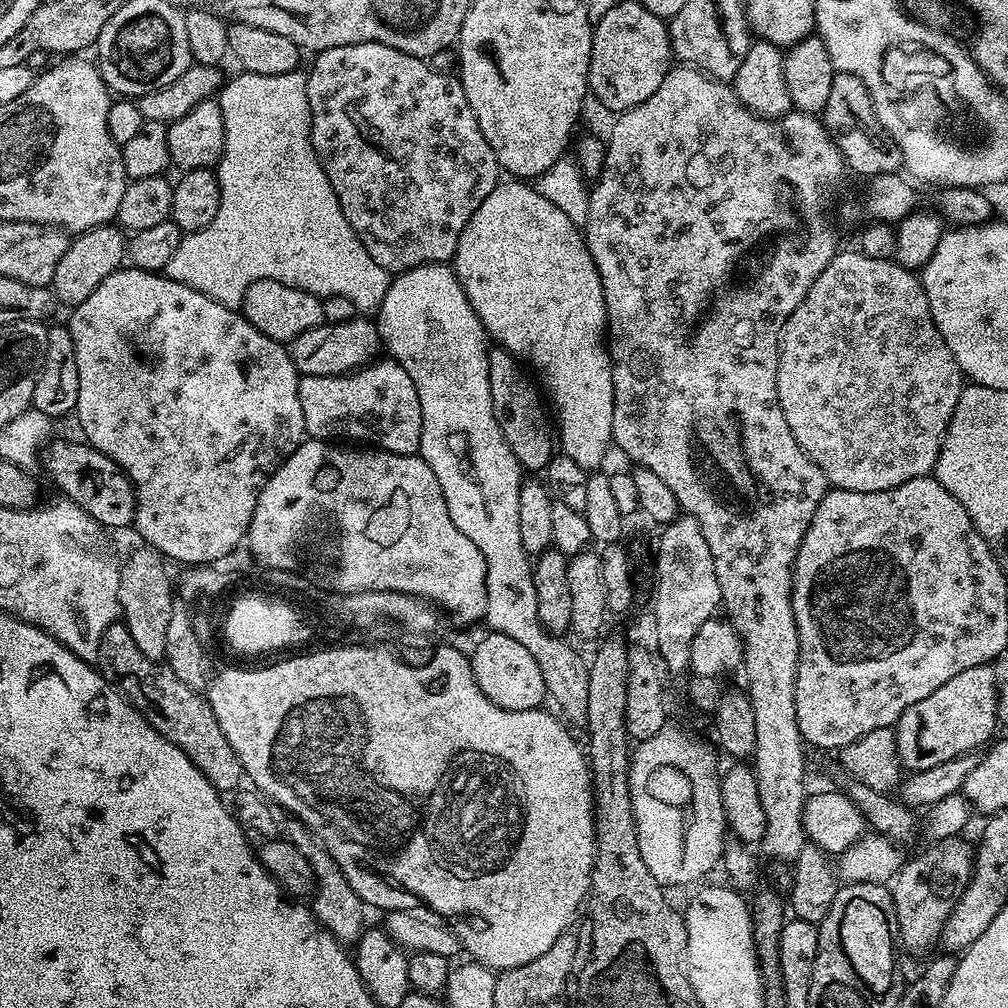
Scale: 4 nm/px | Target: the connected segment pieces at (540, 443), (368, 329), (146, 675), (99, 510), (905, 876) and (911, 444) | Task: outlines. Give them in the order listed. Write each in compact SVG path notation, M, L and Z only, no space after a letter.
M503 346L489 347L488 361L490 362L488 371L490 374L490 398L494 406L494 418L502 430L502 438L506 438L506 446L510 446L521 469L528 471L529 468L532 471L529 473L532 474L543 473L554 455L554 449L552 449L552 444L554 448L554 428L550 423L549 413L548 416L544 413L545 401L542 399L541 389L534 383L533 377L526 371L525 365L507 348Z
M368 318L346 322L327 322L290 341L292 361L301 376L344 376L373 363L381 355L382 345L375 323Z
M123 622L106 626L94 664L106 682L119 689L128 703L144 715L146 722L162 734L162 738L174 742L174 746L178 746L178 750L182 750L182 754L202 770L217 792L232 794L241 787L240 780L245 779L244 767L238 754L234 754L234 746L226 742L226 734L222 734L218 718L214 718L207 695L186 686L186 682L182 682L182 678L178 678L167 664L146 658L146 654L138 650L134 638L130 638L130 630L126 630Z
M56 440L43 449L42 464L44 460L44 468L48 471L48 476L61 488L63 495L67 499L72 500L82 510L86 510L86 514L90 514L90 518L94 518L100 523L101 529L108 528L128 528L133 527L136 519L136 488L132 485L132 479L122 471L117 464L110 458L106 458L106 454L102 454L91 444L87 442L79 442L75 444L72 440Z
M951 836L948 840L937 840L931 845L929 852L909 859L900 865L899 872L891 881L892 910L894 913L894 928L898 940L904 943L908 952L928 952L935 944L941 943L944 934L944 923L950 918L958 897L964 892L968 879L972 876L974 867L974 848L960 836Z
M858 250L837 251L830 266L826 266L826 270L822 270L822 274L814 278L814 286L806 290L806 298L798 302L794 314L790 314L780 334L776 393L782 406L782 414L786 414L786 426L790 426L790 434L794 434L798 446L802 446L804 453L820 467L832 488L855 492L890 490L894 486L902 486L902 482L910 482L910 478L929 475L936 467L948 423L965 386L965 377L958 362L954 362L954 354L950 354L950 346L946 346L946 338L942 338L942 334L938 334L938 326L934 326L934 318L930 314L930 306L924 293L923 279L913 269L897 264L895 259L866 258L866 254Z

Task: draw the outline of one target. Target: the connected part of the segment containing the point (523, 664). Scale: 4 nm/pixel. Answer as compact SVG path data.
M489 631L487 635L470 652L478 690L482 690L494 706L502 706L502 710L534 710L541 707L548 696L548 683L542 678L542 670L534 654L506 634Z

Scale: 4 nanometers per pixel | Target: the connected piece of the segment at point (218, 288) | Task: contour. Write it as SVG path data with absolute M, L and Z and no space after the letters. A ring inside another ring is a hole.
M300 70L286 74L241 71L239 75L218 92L222 122L226 122L226 146L214 169L220 187L218 214L210 226L189 232L181 239L166 274L228 308L239 309L246 290L254 282L273 280L321 298L350 298L360 314L379 312L390 274L358 242L358 234L346 222L346 214L338 206L338 194L334 194L334 186L330 186L330 178L326 178L326 170L314 150L307 75Z

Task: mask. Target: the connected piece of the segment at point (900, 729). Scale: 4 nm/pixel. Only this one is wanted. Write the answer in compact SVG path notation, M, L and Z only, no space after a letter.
M979 664L970 670L962 670L962 674L954 674L954 678L946 682L946 686L938 686L938 690L930 694L930 698L922 698L922 702L914 702L914 706L910 706L899 716L894 725L896 753L901 765L909 773L925 772L930 770L930 766L950 762L950 758L975 753L977 751L975 748L983 749L997 735L995 732L998 732L996 719L998 679L996 680L994 669L992 664Z

